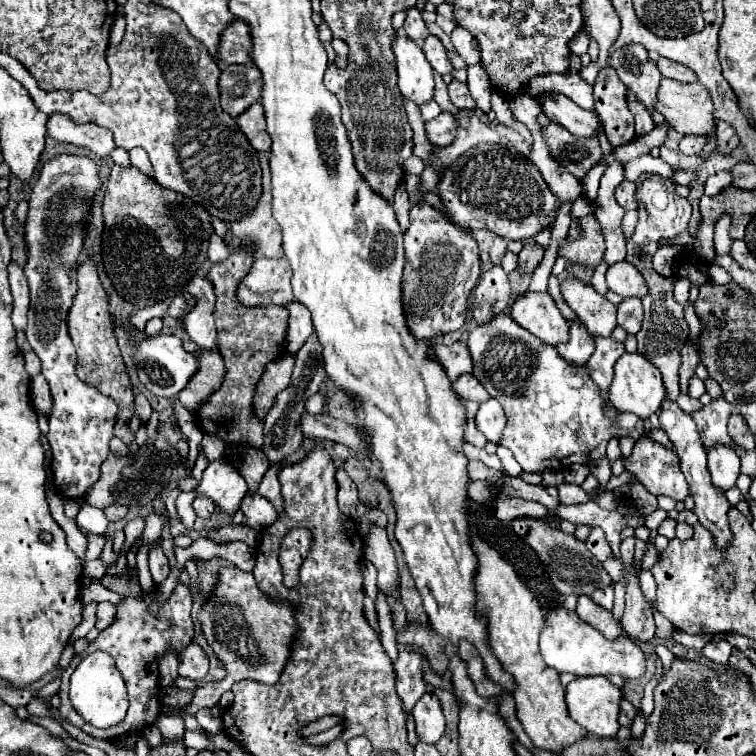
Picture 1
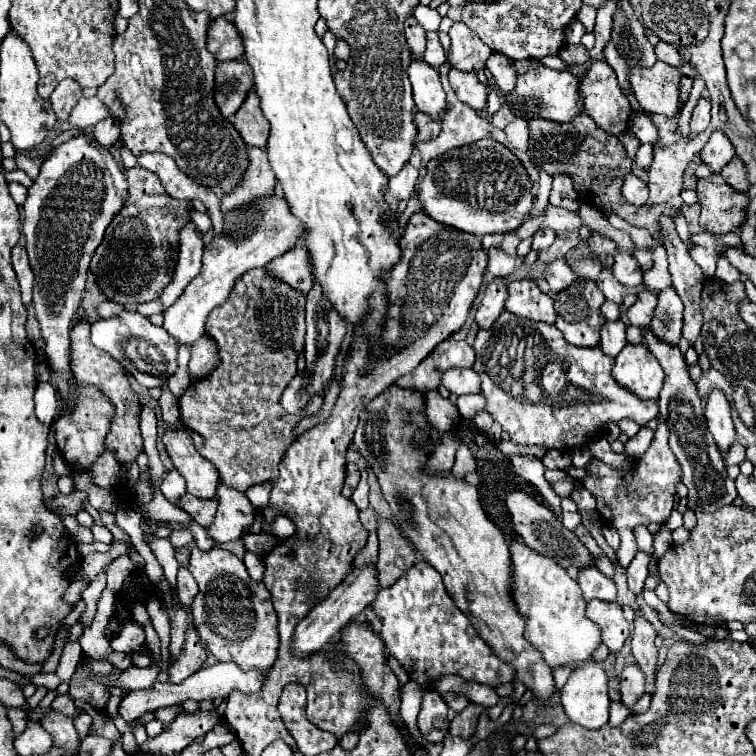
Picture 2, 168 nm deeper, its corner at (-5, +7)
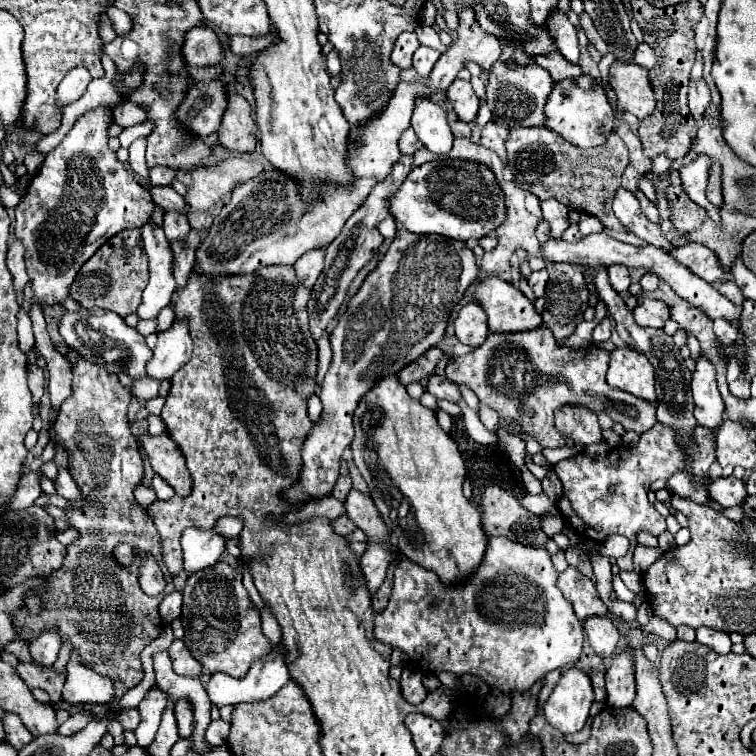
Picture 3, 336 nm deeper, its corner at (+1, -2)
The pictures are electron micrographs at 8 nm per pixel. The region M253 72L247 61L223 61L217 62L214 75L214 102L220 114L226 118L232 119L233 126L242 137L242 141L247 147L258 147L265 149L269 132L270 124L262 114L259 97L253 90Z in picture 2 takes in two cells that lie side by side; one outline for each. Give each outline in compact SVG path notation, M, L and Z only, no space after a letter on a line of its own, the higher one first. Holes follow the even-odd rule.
M223 61L217 62L214 75L214 102L220 114L226 118L232 119L238 111L238 108L242 106L242 103L246 100L248 92L253 90L253 72L247 61Z
M254 90L248 92L246 100L236 111L232 122L247 147L266 148L270 124L262 114L260 100Z

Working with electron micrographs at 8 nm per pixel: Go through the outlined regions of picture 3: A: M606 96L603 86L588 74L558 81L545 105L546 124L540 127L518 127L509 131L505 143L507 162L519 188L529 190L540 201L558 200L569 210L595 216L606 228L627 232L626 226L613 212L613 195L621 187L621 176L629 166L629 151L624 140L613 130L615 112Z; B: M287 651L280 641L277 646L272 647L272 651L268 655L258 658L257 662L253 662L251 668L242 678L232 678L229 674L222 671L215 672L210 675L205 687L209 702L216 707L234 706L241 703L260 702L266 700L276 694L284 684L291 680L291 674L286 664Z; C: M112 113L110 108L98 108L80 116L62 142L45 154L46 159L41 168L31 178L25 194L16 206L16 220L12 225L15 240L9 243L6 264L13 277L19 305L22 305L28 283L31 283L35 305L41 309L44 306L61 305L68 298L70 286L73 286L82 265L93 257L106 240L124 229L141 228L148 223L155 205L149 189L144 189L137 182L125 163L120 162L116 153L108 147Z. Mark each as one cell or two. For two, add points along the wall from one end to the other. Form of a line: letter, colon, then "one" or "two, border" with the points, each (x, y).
A: two, border (545, 124), (573, 145), (583, 148), (603, 143), (612, 129)
B: one
C: two, border (15, 240), (24, 248), (24, 268), (29, 282)

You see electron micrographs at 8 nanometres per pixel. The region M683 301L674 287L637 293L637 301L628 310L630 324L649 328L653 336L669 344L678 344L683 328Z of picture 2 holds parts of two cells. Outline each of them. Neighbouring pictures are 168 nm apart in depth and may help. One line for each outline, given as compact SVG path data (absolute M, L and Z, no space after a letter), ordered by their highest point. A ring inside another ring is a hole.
M674 287L657 292L657 306L653 312L649 330L653 336L669 344L678 344L683 328L683 301L676 294Z
M645 288L645 290L637 293L637 301L627 310L630 324L636 327L649 328L649 322L652 322L656 306L657 292Z

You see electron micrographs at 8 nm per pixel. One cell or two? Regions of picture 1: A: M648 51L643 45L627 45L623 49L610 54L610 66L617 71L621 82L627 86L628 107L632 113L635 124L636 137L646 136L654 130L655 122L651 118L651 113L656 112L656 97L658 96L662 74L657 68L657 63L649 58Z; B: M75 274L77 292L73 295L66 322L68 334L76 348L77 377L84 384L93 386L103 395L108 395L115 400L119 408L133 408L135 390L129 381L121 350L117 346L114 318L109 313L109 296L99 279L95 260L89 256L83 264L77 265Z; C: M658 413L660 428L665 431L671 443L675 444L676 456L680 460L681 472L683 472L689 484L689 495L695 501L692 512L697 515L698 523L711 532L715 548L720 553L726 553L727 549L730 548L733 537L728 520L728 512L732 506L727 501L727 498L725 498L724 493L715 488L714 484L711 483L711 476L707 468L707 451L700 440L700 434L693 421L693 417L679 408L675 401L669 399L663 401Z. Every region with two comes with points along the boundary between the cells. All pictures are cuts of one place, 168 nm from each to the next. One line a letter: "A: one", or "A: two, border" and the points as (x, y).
A: two, border (629, 91), (641, 102), (650, 113)
B: one
C: one

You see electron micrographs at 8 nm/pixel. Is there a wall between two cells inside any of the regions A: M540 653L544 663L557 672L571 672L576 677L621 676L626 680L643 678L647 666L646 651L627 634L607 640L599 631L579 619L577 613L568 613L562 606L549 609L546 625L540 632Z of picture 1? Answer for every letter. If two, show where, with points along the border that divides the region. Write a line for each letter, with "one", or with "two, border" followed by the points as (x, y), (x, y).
A: one

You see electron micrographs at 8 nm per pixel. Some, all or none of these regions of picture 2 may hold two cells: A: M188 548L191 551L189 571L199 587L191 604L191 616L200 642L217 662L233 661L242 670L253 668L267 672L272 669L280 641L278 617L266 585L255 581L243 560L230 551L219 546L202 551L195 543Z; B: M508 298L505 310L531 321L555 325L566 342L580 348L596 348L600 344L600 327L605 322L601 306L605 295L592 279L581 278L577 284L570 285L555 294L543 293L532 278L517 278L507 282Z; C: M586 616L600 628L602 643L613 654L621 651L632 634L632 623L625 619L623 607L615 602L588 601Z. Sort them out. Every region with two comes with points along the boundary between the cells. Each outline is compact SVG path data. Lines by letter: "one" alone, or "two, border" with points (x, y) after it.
A: one
B: two, border (552, 295), (555, 310), (553, 324)
C: one

